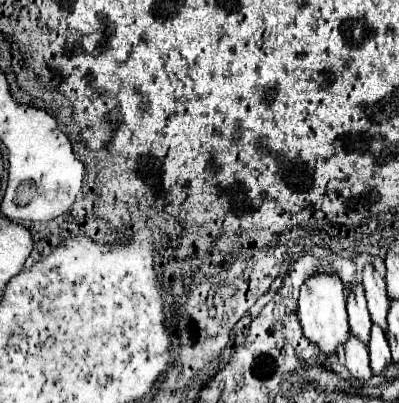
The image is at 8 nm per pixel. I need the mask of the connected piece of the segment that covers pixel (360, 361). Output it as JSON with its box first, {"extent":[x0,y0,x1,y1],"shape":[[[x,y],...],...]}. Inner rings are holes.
{"extent":[344,337,372,381],"shape":[[[352,337],[348,339],[344,351],[346,351],[346,369],[350,371],[350,375],[356,381],[368,381],[372,377],[372,369],[368,361],[368,347],[364,347],[364,343]]]}

